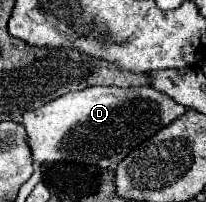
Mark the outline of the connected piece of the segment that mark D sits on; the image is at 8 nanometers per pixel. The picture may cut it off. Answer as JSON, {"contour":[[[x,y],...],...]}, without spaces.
{"contour":[[[91,86],[87,90],[71,92],[59,96],[37,110],[27,110],[21,118],[21,124],[27,134],[27,146],[31,150],[31,160],[37,164],[45,162],[77,162],[77,164],[91,164],[99,168],[113,170],[133,146],[141,144],[143,140],[151,138],[161,128],[169,126],[173,120],[185,114],[185,108],[177,104],[167,94],[155,90],[153,86],[133,86],[133,88],[117,88],[117,86]]]}

